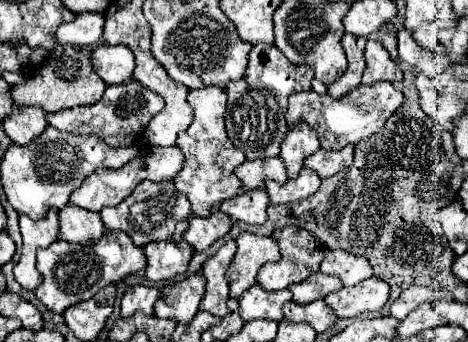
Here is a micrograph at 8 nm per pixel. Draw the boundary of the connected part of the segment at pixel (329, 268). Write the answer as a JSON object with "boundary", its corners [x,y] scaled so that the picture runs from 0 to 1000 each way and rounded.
{"boundary":[[[701,734],[684,769],[688,798],[722,804],[735,833],[765,833],[769,822],[795,810],[795,781],[778,751],[761,751],[744,734]]]}

